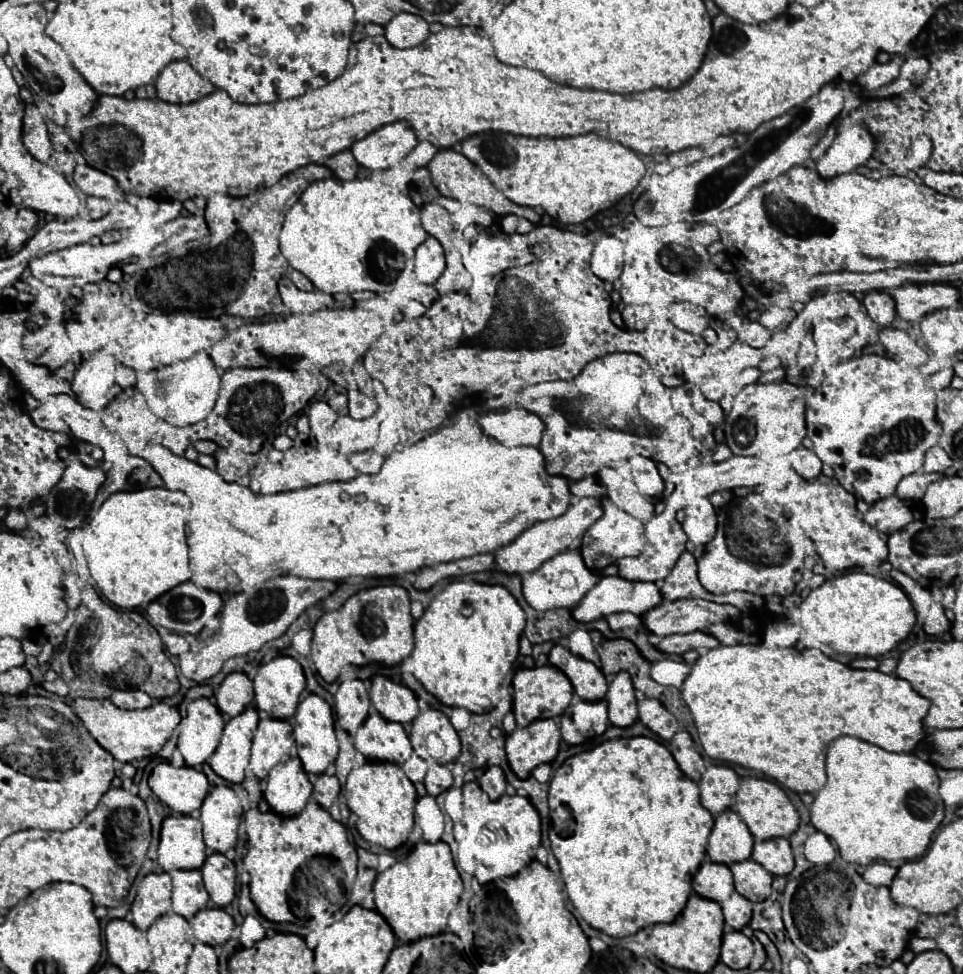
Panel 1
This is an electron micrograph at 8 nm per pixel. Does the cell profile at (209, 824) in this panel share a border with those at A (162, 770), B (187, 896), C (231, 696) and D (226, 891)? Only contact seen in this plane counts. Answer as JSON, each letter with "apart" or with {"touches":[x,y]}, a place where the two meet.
{"A":{"touches":[203,800]},"B":"apart","C":"apart","D":{"touches":[216,852]}}

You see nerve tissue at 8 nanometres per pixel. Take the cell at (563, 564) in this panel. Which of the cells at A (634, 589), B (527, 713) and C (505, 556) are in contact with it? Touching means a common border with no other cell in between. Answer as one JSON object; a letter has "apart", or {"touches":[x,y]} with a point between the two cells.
{"A":{"touches":[586,593]},"B":"apart","C":{"touches":[549,558]}}

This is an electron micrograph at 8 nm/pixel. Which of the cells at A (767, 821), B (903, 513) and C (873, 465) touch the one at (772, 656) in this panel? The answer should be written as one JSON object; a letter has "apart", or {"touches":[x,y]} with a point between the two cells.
{"A":{"touches":[775,781]},"B":"apart","C":"apart"}

